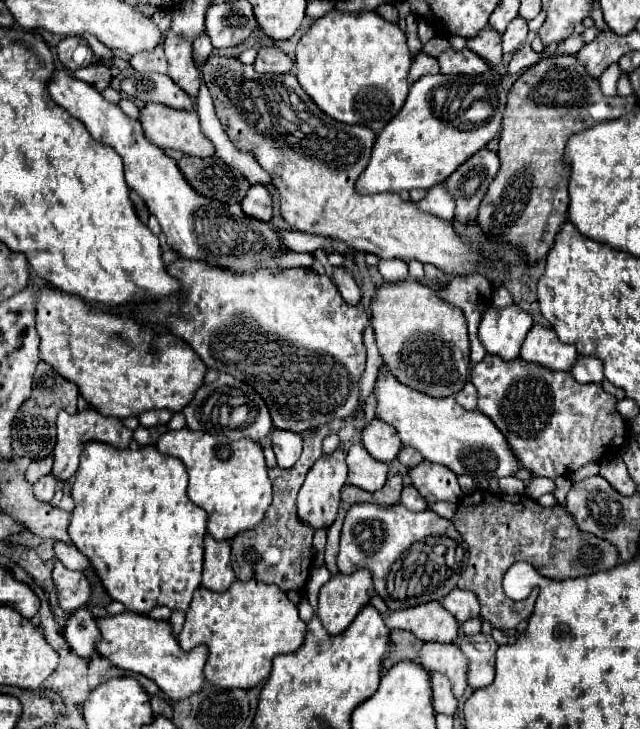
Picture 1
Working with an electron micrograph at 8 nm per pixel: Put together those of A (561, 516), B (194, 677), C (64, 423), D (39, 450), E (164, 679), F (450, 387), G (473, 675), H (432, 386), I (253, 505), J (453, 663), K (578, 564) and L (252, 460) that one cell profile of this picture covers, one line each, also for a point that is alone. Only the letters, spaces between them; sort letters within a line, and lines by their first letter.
A K
B E
C
D
F H
G
I L
J

